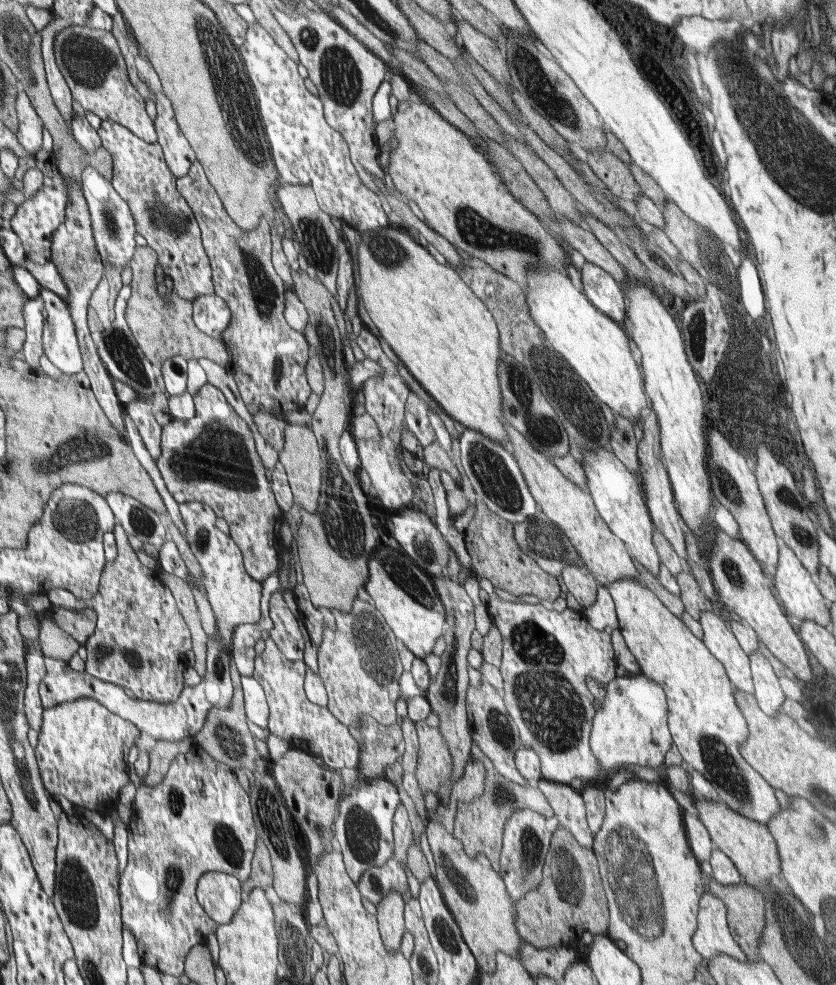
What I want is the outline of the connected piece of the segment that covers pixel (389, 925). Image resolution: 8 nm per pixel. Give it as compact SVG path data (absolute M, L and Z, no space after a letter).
M392 889L376 904L380 934L389 952L399 950L405 933L405 903L402 893Z

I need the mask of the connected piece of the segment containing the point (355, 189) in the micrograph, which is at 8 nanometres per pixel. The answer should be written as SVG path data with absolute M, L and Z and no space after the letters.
M258 22L248 25L247 40L240 45L240 54L259 99L260 118L282 183L294 186L310 184L321 210L344 219L358 232L388 227L388 216L382 210L380 194L368 189L360 179L359 171L351 161L347 140L327 122L322 100L306 90L296 62L278 48Z

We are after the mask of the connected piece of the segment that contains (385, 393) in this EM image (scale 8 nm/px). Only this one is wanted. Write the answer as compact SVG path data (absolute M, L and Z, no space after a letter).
M363 327L355 337L358 348L362 350L364 356L373 362L376 362L383 371L383 374L368 378L361 387L364 394L364 408L366 414L370 414L380 430L380 439L356 439L356 446L363 469L371 480L372 488L376 492L376 499L380 506L386 509L401 510L412 507L412 498L414 498L414 484L410 476L404 472L404 468L410 468L404 460L404 447L402 447L402 434L404 434L404 412L407 395L411 392L408 385L398 372L397 366L386 356L382 350L379 339Z

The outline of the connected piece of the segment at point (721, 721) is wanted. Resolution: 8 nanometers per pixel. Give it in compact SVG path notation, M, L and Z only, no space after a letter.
M641 576L626 578L626 580L608 584L606 587L615 604L622 637L630 652L635 656L641 674L652 678L652 682L662 686L662 690L666 692L668 726L673 743L682 755L683 763L689 764L702 773L716 788L719 800L722 800L729 808L747 816L749 820L755 820L767 826L769 819L777 814L781 806L775 796L775 787L740 754L740 745L746 741L750 730L747 719L740 712L740 706L736 704L736 688L728 678L723 663L708 650L703 640L696 638L682 620L670 612L646 587Z

